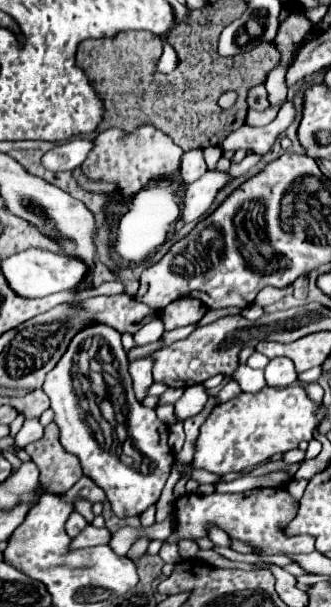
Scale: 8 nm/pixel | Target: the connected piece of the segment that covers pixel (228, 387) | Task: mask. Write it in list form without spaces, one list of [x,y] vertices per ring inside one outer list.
[[[227,381],[225,387],[223,387],[223,389],[217,393],[217,397],[215,397],[215,399],[217,399],[217,405],[219,405],[219,403],[225,403],[225,401],[229,401],[229,399],[233,399],[233,397],[239,395],[239,393],[241,393],[239,385],[237,385],[235,381]]]

